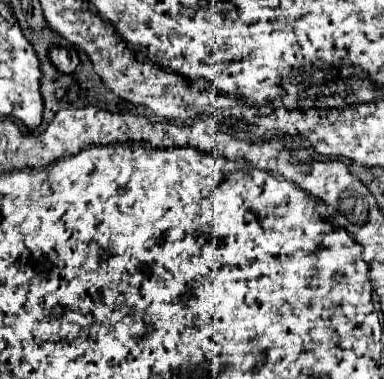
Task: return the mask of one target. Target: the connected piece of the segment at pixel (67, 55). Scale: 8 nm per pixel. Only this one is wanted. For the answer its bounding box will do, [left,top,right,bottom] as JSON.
[49,46,79,74]

